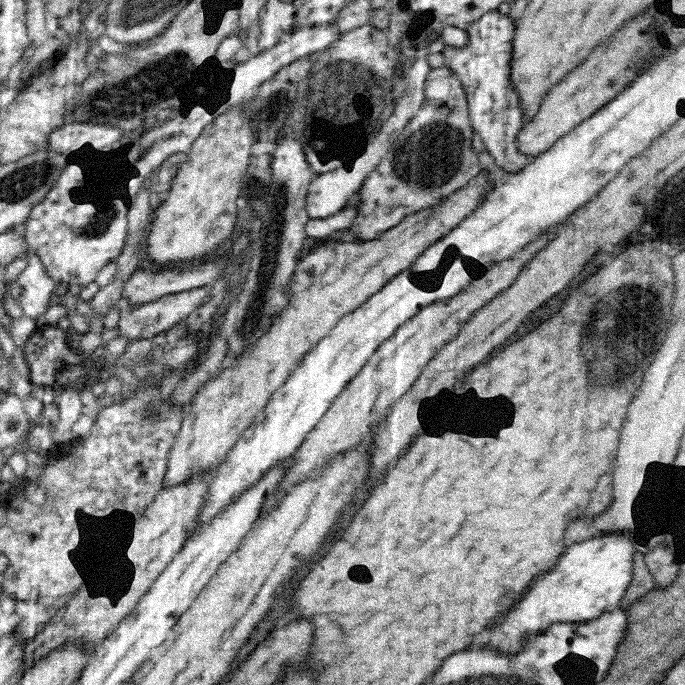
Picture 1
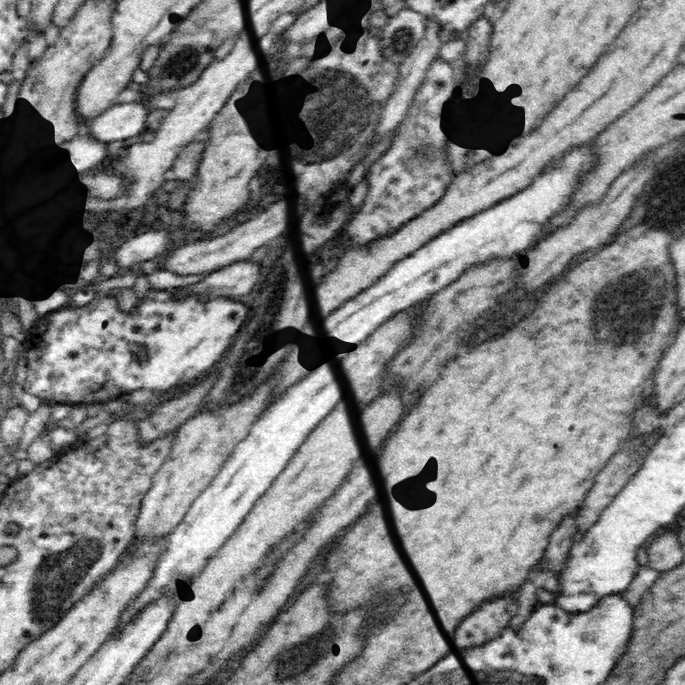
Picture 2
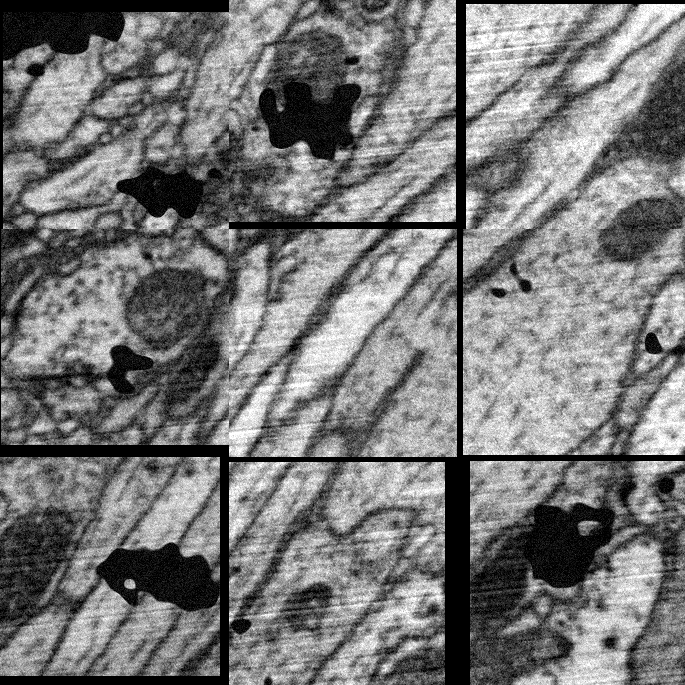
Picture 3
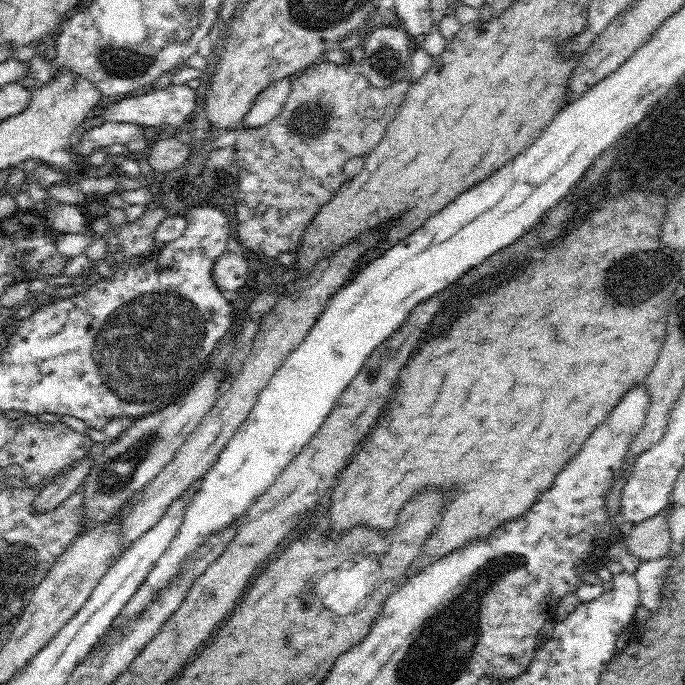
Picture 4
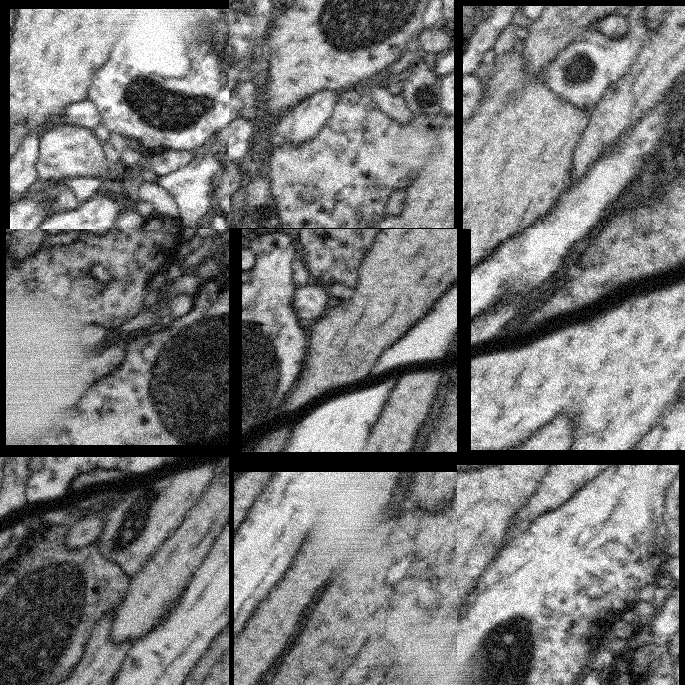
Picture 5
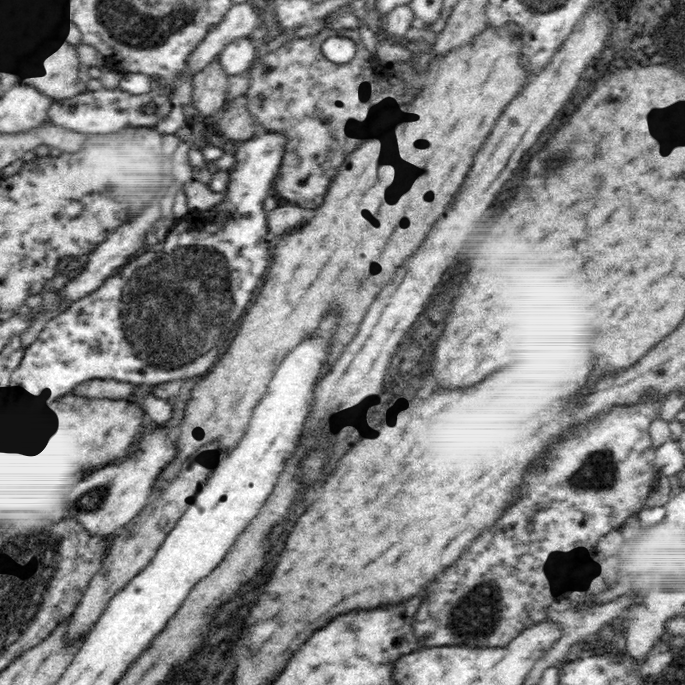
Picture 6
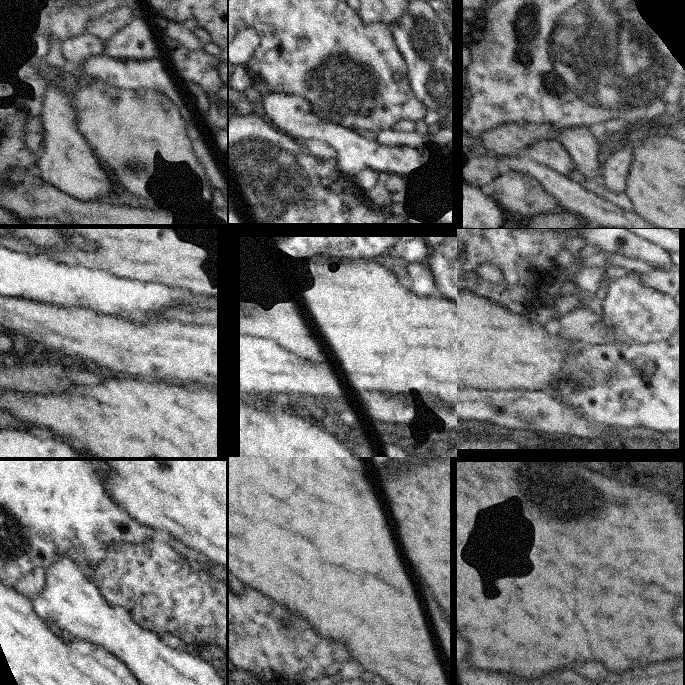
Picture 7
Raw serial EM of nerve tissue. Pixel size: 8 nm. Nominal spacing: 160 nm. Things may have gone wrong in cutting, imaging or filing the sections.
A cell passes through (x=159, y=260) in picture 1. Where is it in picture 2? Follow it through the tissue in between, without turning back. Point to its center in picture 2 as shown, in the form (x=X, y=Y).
(x=241, y=137)

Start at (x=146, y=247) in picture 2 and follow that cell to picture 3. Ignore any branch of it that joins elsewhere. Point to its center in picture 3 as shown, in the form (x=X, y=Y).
(x=160, y=222)

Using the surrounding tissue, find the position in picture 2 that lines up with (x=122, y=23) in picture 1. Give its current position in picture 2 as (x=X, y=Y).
(x=127, y=21)

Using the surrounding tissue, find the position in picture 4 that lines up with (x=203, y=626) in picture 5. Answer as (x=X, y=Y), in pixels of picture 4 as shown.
(x=139, y=610)

